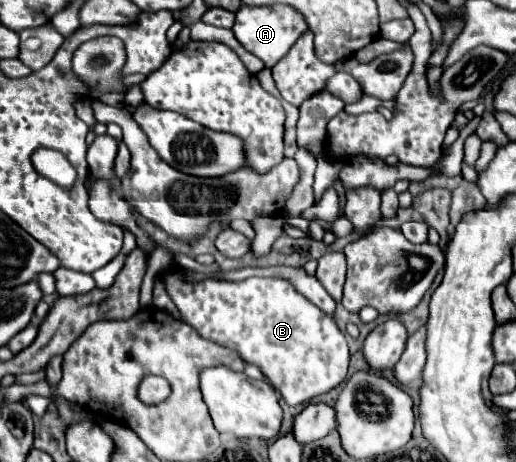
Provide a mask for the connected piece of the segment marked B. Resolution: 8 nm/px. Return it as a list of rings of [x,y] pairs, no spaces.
[[[185,269],[163,273],[167,291],[177,305],[183,323],[191,325],[203,339],[219,343],[227,349],[237,351],[245,363],[257,365],[263,377],[281,393],[287,405],[309,403],[313,397],[323,395],[337,387],[347,377],[349,367],[349,345],[345,333],[339,329],[333,315],[321,311],[307,297],[303,297],[289,279],[285,277],[249,277],[243,281],[219,281],[203,279],[191,283],[185,279]]]

